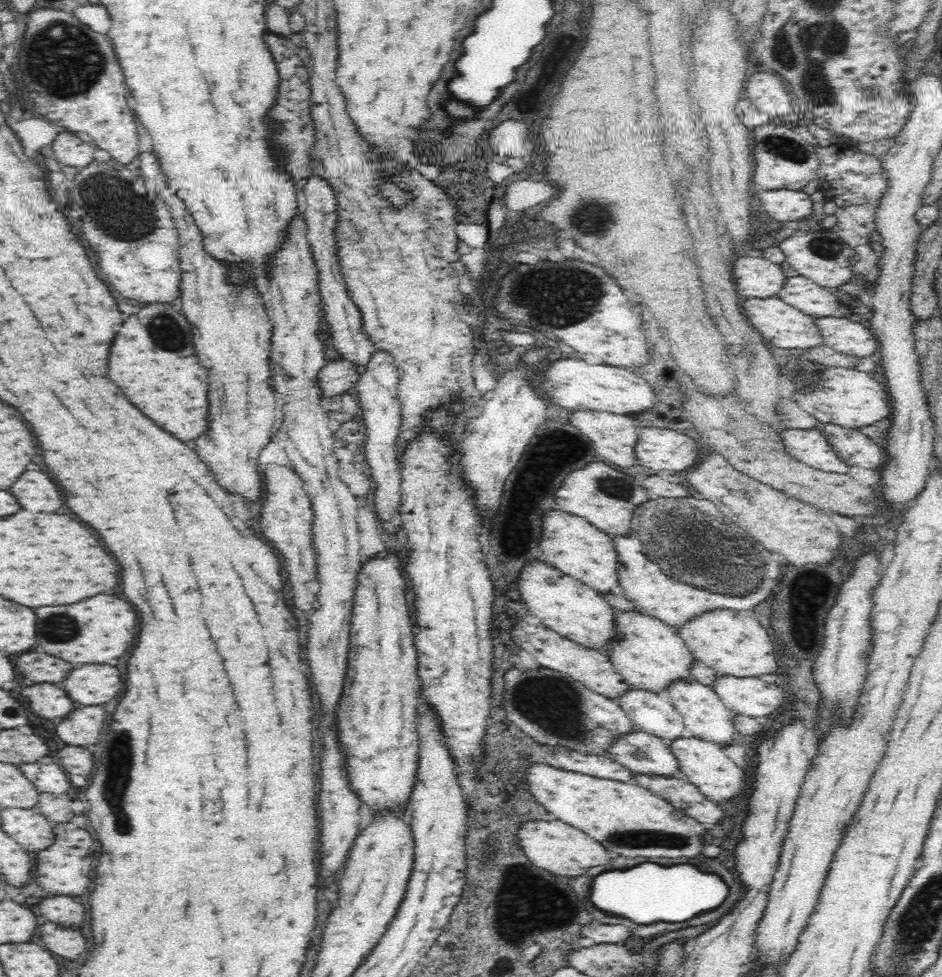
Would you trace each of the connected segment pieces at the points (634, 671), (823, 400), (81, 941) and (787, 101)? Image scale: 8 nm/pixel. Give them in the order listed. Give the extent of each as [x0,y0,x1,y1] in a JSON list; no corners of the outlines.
[[606,610,695,694],[793,367,892,430],[40,922,86,960],[743,73,792,117]]

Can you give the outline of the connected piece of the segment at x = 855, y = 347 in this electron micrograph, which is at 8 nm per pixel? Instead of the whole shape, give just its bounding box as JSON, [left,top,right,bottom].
[816,317,879,358]

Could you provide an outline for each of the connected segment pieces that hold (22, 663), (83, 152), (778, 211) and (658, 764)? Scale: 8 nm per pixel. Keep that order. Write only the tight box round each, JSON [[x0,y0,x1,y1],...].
[[16,652,76,684],[51,130,95,169],[754,190,814,222],[608,730,685,779]]

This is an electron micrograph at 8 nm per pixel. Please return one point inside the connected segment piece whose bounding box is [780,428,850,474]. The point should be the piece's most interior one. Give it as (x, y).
(812, 447)

